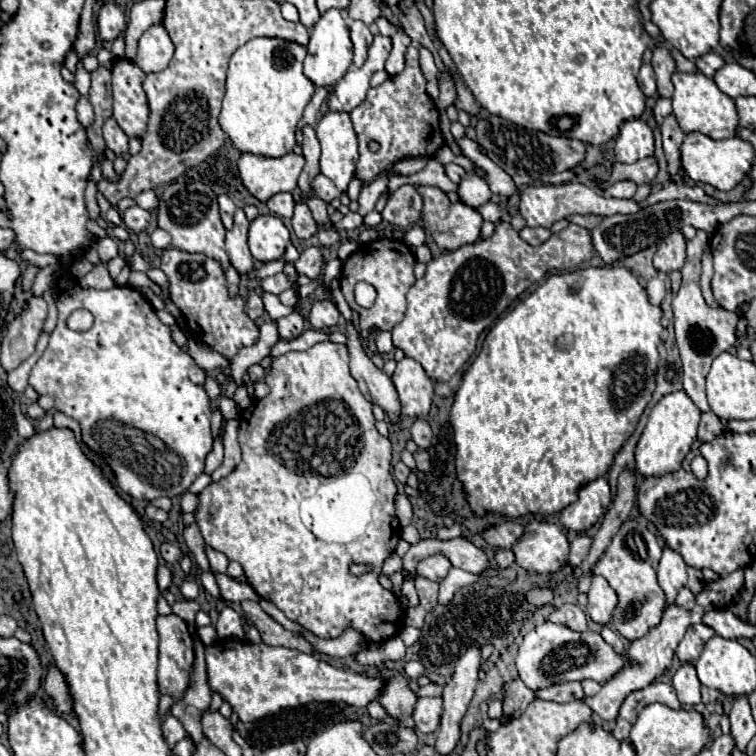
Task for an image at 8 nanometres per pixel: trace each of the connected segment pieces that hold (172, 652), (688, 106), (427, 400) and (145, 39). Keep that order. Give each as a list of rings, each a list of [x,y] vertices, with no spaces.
[[[177,615],[157,617],[159,643],[159,691],[171,693],[175,699],[183,695],[189,685],[189,671],[193,665],[193,639],[187,625]]]
[[[677,71],[673,75],[673,85],[675,85],[675,93],[671,97],[673,115],[677,117],[683,133],[699,131],[703,135],[709,135],[711,139],[727,139],[737,133],[739,113],[737,113],[735,101],[729,95],[725,95],[723,91],[719,91],[719,87],[715,85],[713,79],[701,75],[699,71],[697,73],[679,73]]]
[[[401,359],[393,373],[393,383],[401,399],[403,415],[423,417],[433,403],[433,381],[425,375],[423,367],[415,359]]]
[[[159,21],[141,35],[135,63],[145,73],[157,73],[169,65],[173,51],[175,47],[173,47],[173,41],[169,39],[169,31],[165,31],[163,21]]]

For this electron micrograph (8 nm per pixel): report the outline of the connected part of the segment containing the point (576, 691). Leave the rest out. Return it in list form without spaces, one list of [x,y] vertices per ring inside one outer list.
[[[561,683],[553,687],[545,687],[541,691],[535,691],[537,699],[541,701],[555,701],[555,703],[569,703],[575,699],[583,699],[581,683]]]

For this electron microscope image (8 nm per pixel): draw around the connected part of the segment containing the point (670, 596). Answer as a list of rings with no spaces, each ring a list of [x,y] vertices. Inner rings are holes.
[[[669,547],[663,549],[663,557],[657,567],[657,579],[667,595],[667,603],[673,603],[679,589],[687,585],[687,565],[681,555],[677,555],[677,551]]]

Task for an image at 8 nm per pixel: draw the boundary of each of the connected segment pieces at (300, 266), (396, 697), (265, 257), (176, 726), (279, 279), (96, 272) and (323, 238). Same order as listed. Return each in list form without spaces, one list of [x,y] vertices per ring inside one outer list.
[[[317,245],[307,247],[301,253],[295,267],[297,267],[297,271],[301,275],[307,275],[309,279],[317,279],[321,275],[321,271],[323,271],[323,251],[321,251],[321,247],[317,247]]]
[[[381,667],[373,675],[385,675],[385,679],[389,679],[389,687],[385,687],[385,691],[381,691],[381,699],[377,699],[383,709],[395,719],[411,715],[417,695],[411,691],[407,679],[391,667]]]
[[[259,215],[249,227],[249,251],[257,261],[269,263],[283,255],[289,243],[289,231],[277,215]]]
[[[167,715],[165,721],[163,721],[163,735],[165,735],[167,743],[169,743],[171,747],[175,747],[175,745],[177,745],[177,743],[187,735],[187,733],[185,733],[183,723],[181,723],[177,717]]]
[[[283,272],[265,277],[261,280],[261,287],[265,292],[280,295],[285,290],[291,288],[292,282]]]
[[[97,265],[91,273],[87,273],[81,281],[79,281],[81,289],[113,289],[115,281],[109,277],[107,267]]]
[[[321,227],[321,229],[317,231],[317,239],[319,239],[319,243],[325,245],[325,247],[335,247],[335,245],[339,245],[341,235],[339,235],[337,229],[323,229],[323,227]]]

